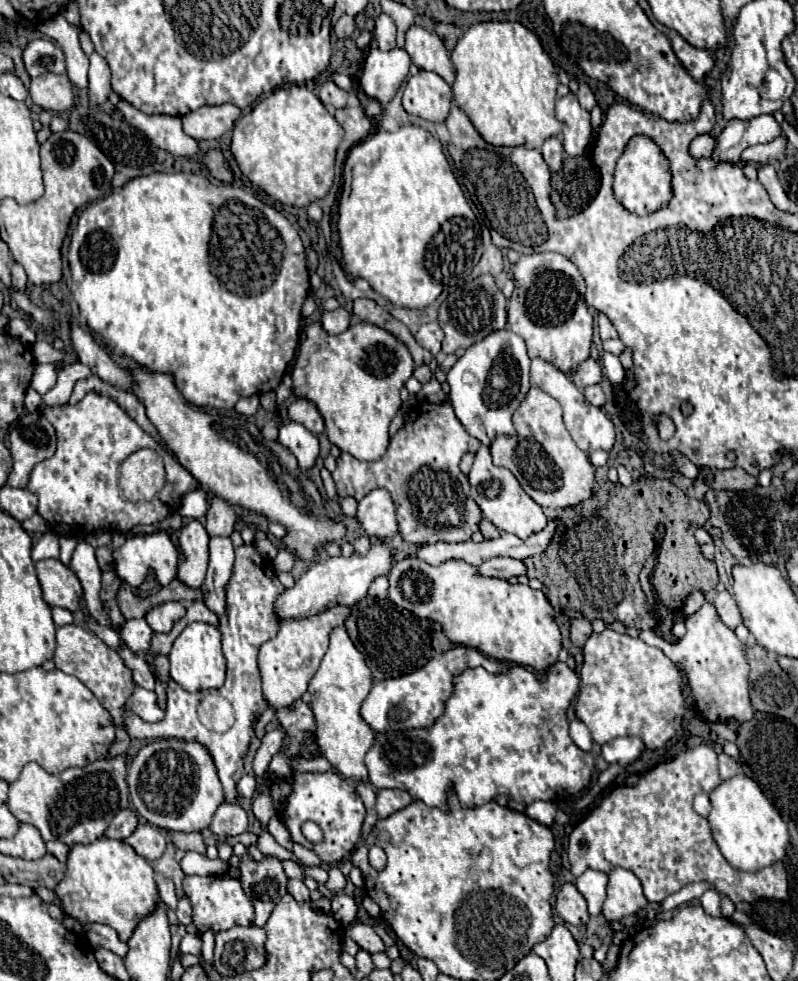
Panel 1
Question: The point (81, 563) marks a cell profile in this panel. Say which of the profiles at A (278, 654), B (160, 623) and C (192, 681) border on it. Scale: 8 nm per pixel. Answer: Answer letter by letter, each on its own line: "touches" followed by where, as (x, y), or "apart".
A: apart
B: apart
C: apart

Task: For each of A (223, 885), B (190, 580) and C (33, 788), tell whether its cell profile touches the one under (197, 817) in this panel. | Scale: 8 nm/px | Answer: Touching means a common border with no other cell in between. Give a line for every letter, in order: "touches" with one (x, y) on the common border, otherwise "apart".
A: apart
B: apart
C: touches (127, 785)

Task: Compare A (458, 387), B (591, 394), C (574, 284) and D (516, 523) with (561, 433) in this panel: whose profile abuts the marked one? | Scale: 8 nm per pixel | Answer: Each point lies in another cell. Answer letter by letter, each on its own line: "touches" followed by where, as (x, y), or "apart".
A: touches (511, 419)
B: apart
C: apart
D: touches (515, 478)

